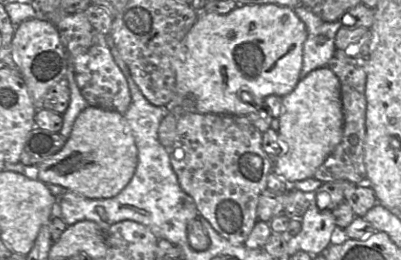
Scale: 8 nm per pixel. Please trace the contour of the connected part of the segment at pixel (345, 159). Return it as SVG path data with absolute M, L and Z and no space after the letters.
M336 49L327 65L340 81L344 126L340 143L327 156L313 175L315 179L323 183L338 180L346 180L356 185L366 183L366 167L364 164L366 63L367 57L351 57L345 51Z

